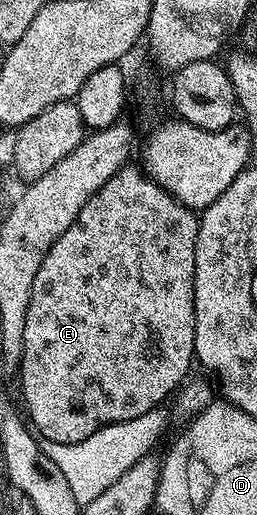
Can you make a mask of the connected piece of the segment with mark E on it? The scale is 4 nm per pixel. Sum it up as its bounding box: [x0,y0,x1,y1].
[19,167,199,445]

